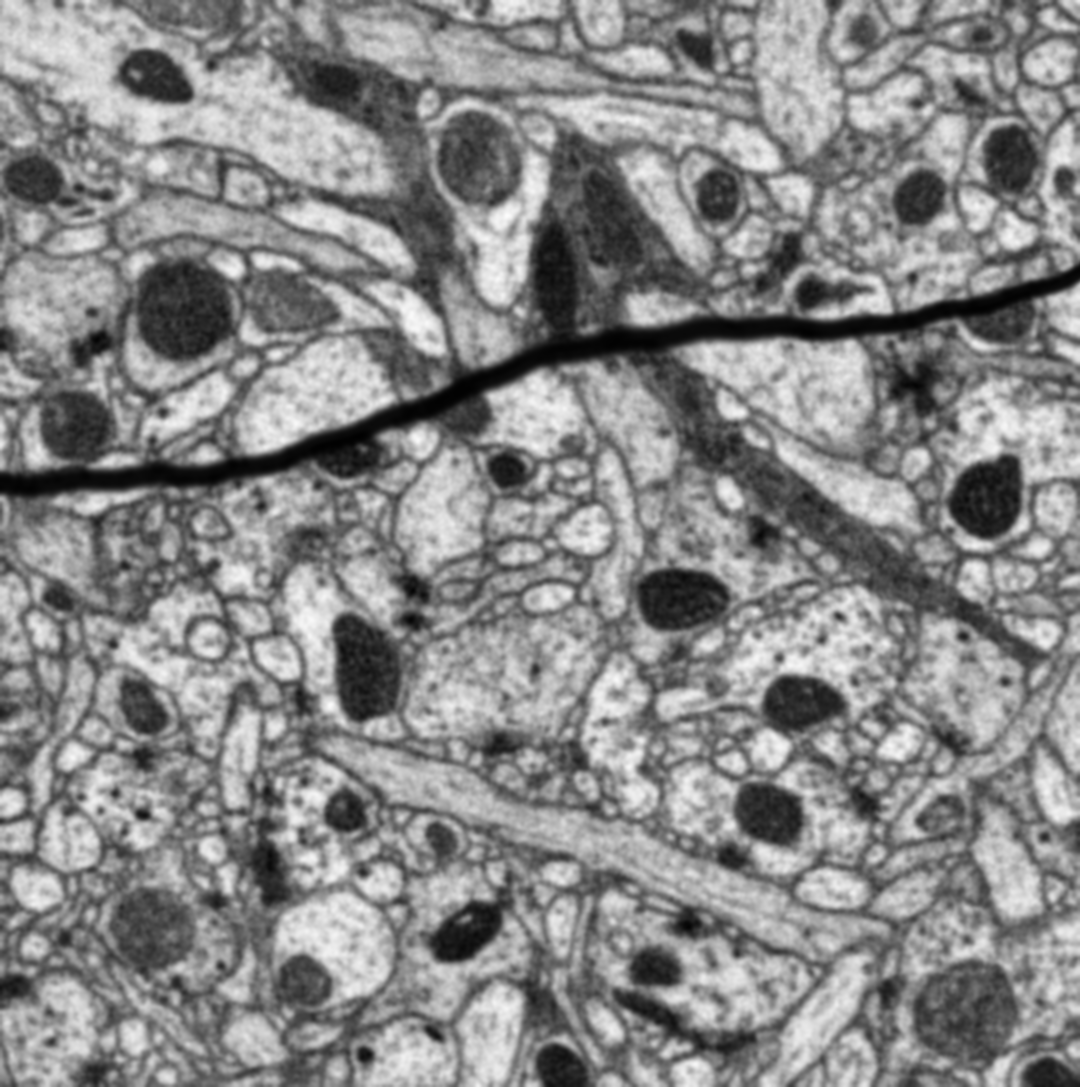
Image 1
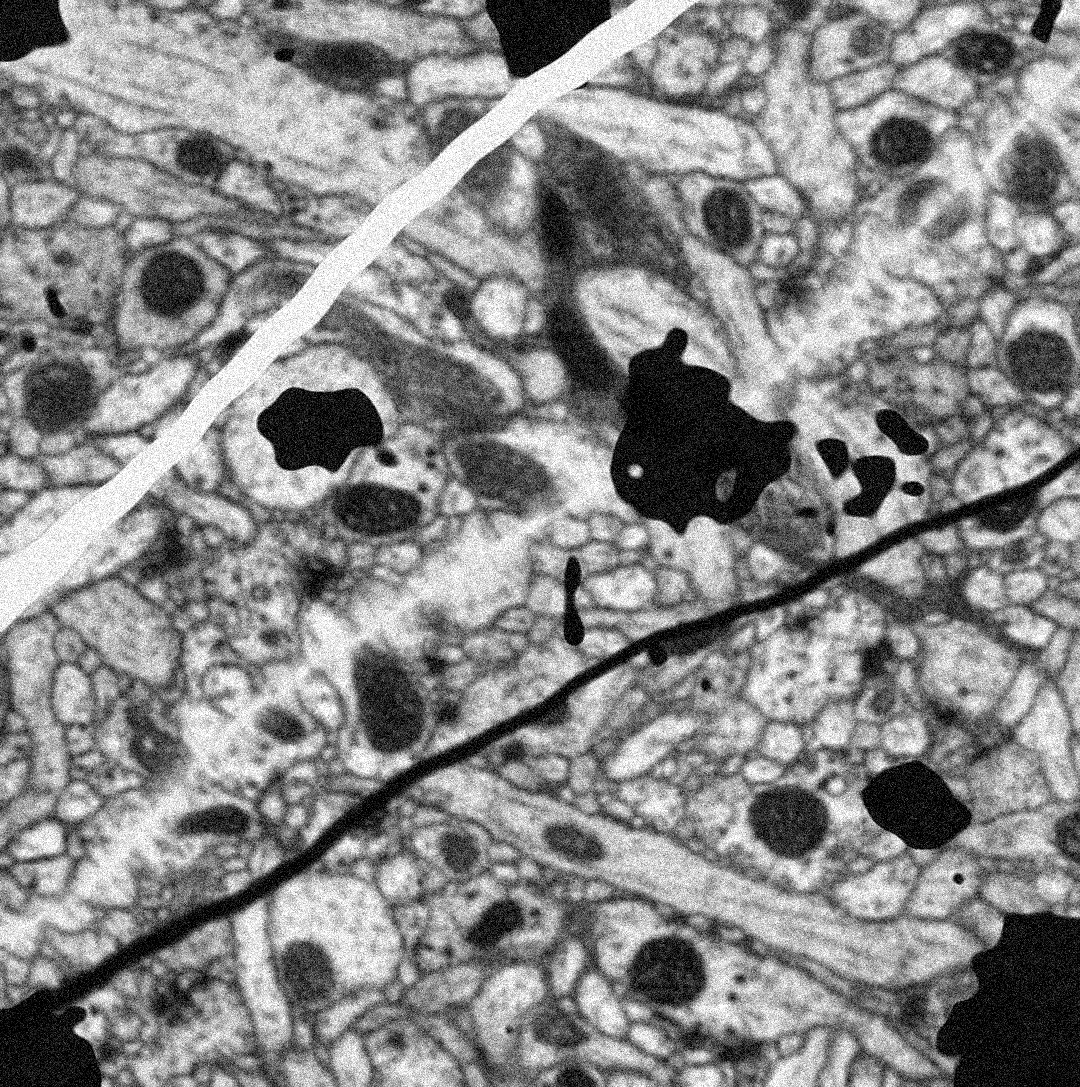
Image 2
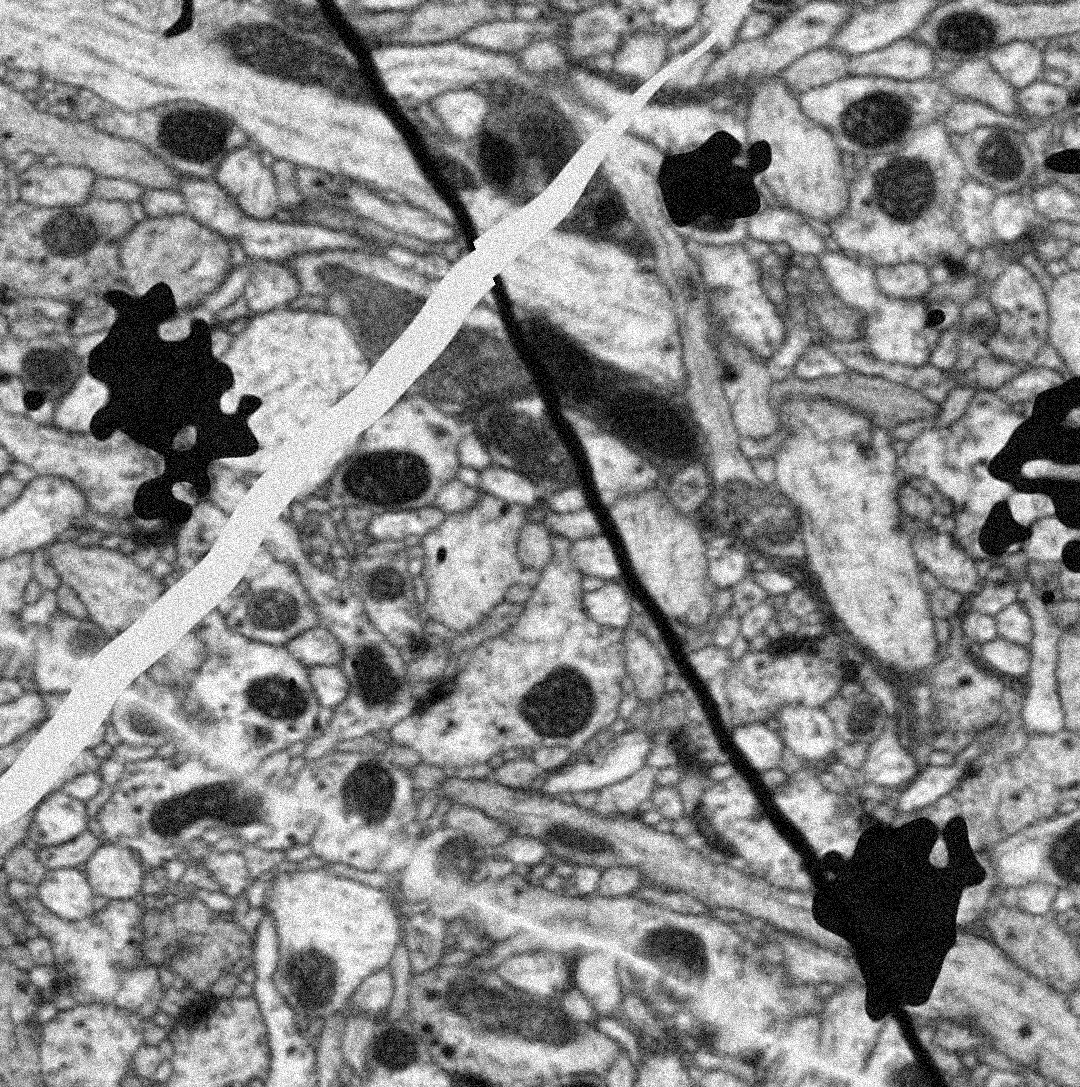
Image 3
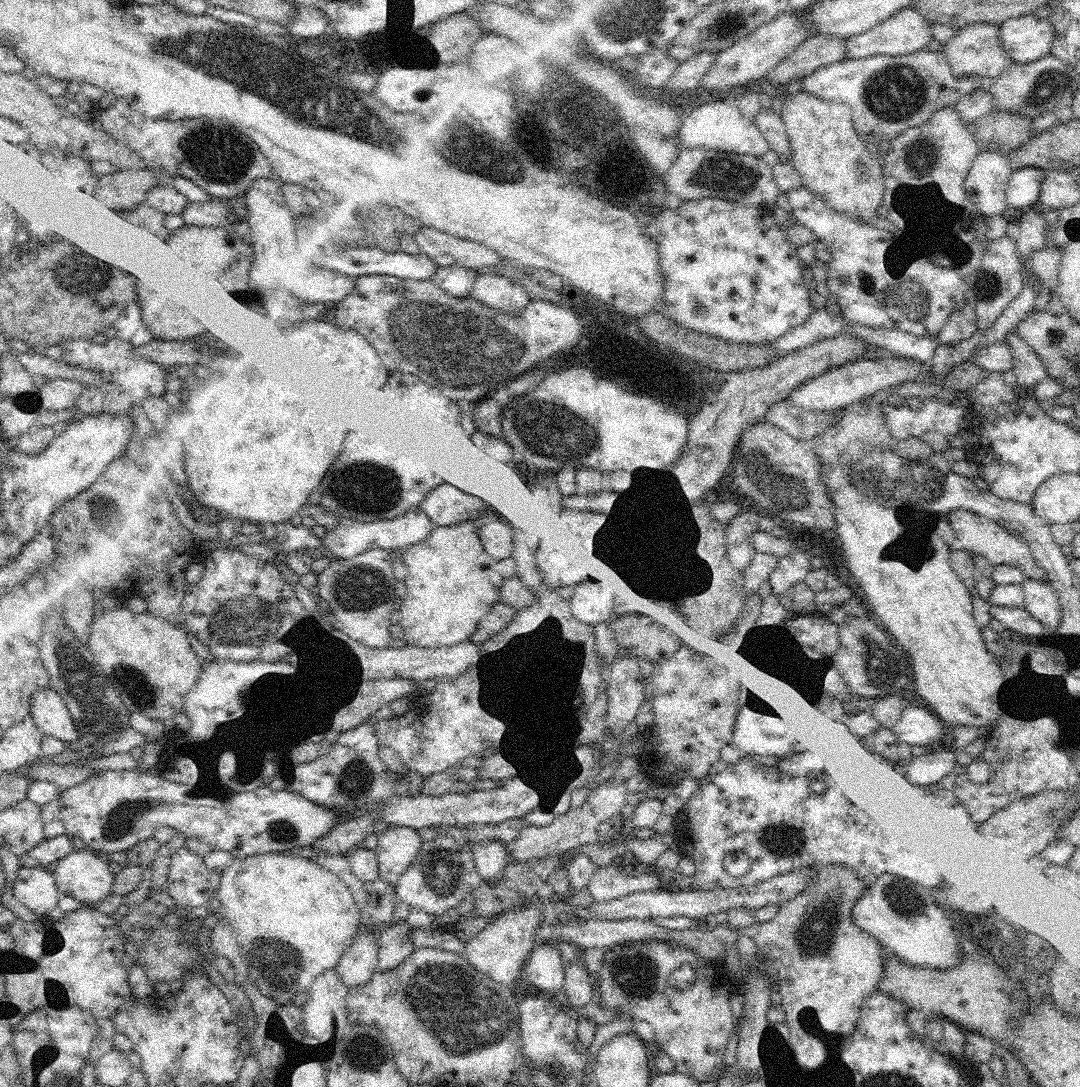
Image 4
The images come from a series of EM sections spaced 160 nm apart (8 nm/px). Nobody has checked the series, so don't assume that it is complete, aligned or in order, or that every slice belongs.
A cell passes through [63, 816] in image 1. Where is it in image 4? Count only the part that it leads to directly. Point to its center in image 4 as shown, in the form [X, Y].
[84, 875]

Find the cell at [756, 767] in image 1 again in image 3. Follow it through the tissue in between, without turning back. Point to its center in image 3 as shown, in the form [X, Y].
[753, 749]

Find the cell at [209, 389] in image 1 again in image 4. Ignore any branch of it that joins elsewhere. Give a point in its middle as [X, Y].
[33, 488]

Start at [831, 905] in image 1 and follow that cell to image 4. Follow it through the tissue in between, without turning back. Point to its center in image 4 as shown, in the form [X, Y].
[901, 913]

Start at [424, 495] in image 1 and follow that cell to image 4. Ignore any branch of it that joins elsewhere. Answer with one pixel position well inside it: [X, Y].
[452, 581]

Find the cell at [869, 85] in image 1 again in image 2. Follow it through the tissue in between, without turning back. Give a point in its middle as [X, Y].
[856, 90]

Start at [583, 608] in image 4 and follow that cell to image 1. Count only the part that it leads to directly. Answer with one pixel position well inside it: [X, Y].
[544, 598]

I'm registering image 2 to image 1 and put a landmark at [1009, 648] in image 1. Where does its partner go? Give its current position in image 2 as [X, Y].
[1012, 641]

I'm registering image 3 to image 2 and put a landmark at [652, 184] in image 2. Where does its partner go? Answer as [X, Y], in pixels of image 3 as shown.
[630, 165]

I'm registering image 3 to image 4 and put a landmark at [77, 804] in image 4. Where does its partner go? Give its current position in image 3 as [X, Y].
[119, 797]

